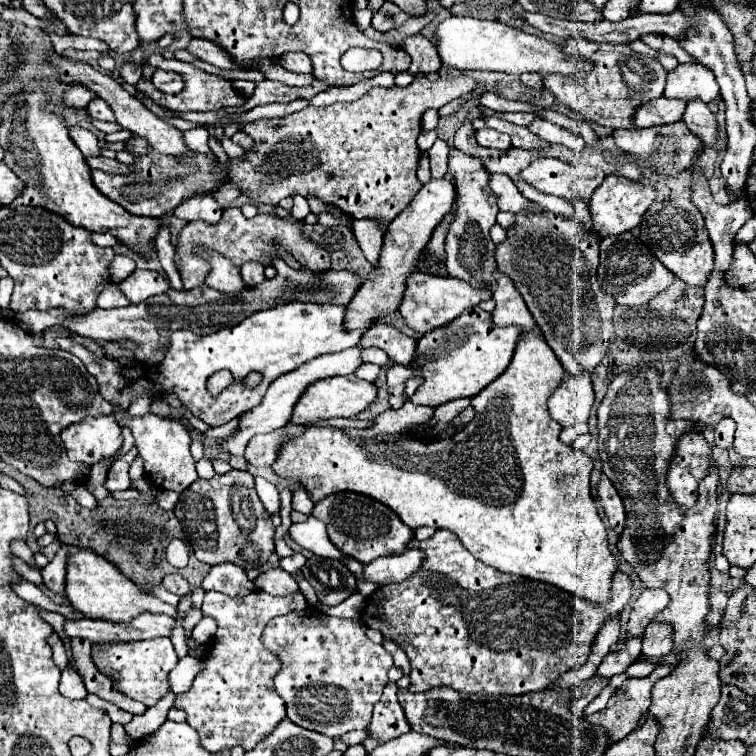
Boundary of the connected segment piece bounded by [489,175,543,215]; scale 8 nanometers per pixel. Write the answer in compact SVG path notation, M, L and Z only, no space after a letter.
M493 175L489 187L497 195L497 203L499 203L501 211L511 211L515 215L517 213L525 213L525 211L529 211L529 213L543 213L543 209L537 203L525 199L519 193L517 185L507 175Z

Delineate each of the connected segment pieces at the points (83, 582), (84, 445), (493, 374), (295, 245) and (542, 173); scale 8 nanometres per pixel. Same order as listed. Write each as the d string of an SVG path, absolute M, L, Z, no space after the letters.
M71 547L65 593L73 609L81 611L87 619L101 619L129 625L141 613L141 589L95 551Z
M111 417L83 419L61 433L69 459L83 463L97 463L103 457L111 457L123 443L121 427Z
M479 307L465 311L453 323L419 339L417 369L423 373L425 383L409 399L417 405L437 407L449 399L475 397L507 369L521 335L521 327L499 327L493 323L491 315Z
M229 207L223 211L223 217L217 225L209 225L205 221L191 221L185 225L185 229L181 231L179 235L179 243L177 243L177 255L181 259L181 265L179 265L179 273L181 273L181 279L183 279L183 285L185 289L193 289L197 285L201 285L201 279L205 279L205 275L209 273L209 265L195 257L191 253L191 249L195 245L205 245L209 247L211 251L217 251L229 259L233 259L233 263L237 263L239 267L245 263L245 261L259 261L263 263L265 267L271 265L269 261L269 253L275 253L275 247L273 247L273 241L277 241L279 245L283 245L289 253L293 253L293 257L309 267L311 271L325 271L329 269L329 251L319 247L317 243L309 241L307 237L301 237L301 223L295 221L293 217L287 217L287 219L281 219L281 217L269 217L269 215L255 215L253 219L247 219L237 207Z
M543 157L525 167L519 173L519 179L545 195L563 197L569 203L573 203L575 197L581 197L589 203L593 187L601 185L605 171L593 165L573 165L553 157Z

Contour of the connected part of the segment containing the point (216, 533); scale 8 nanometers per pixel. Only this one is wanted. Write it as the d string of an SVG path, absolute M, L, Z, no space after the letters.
M231 469L229 473L215 475L213 479L197 479L181 493L175 515L181 519L195 557L207 565L217 565L229 559L243 569L255 569L261 567L275 549L275 527L271 523L271 515L255 493L253 475L249 471Z

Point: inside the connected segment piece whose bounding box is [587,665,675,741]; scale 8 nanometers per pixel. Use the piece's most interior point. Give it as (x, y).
(622, 714)

